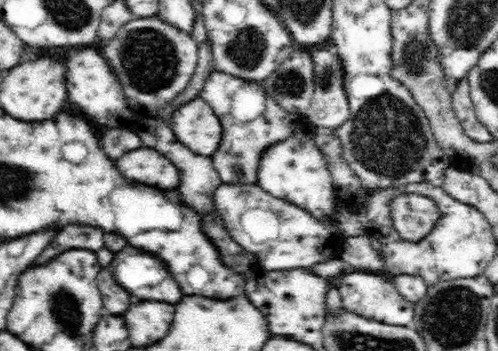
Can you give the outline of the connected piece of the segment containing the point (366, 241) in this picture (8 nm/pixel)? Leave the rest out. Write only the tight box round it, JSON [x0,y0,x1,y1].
[341,234,386,270]

